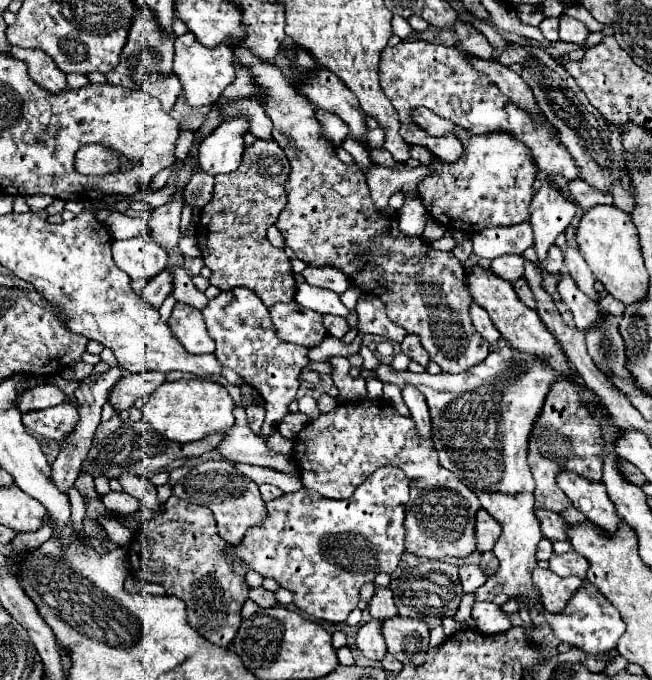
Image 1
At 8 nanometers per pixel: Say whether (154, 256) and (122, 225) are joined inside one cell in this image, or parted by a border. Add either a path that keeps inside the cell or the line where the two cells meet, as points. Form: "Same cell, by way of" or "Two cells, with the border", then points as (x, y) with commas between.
Two cells, with the border (114, 240), (132, 239), (133, 237), (138, 237), (148, 232)

